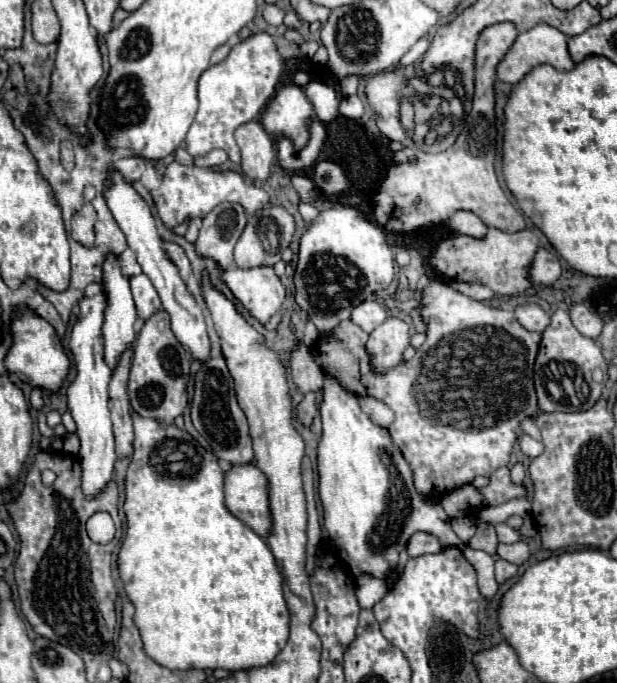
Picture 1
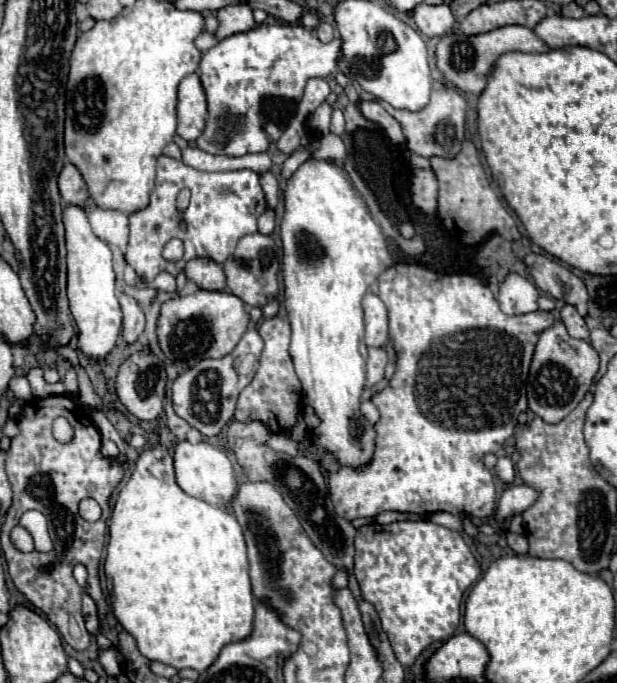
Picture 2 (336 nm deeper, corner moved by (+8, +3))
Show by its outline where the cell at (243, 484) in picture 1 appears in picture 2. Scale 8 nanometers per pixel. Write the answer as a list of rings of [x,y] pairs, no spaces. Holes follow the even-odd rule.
[[[182,441],[182,443],[178,443],[174,449],[174,469],[176,469],[178,485],[186,493],[190,493],[192,497],[198,497],[210,505],[226,507],[226,505],[230,505],[230,501],[234,499],[234,495],[238,491],[230,459],[226,457],[226,453],[222,449],[212,447],[206,441],[200,441],[200,443]]]

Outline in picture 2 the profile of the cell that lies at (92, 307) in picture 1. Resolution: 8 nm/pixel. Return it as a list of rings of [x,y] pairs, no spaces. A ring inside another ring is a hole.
[[[70,205],[64,209],[64,227],[66,227],[66,261],[68,261],[68,301],[70,313],[78,329],[78,349],[94,363],[106,359],[116,347],[116,339],[122,331],[122,309],[114,293],[114,269],[110,247],[100,241],[88,223],[86,211],[82,207]]]

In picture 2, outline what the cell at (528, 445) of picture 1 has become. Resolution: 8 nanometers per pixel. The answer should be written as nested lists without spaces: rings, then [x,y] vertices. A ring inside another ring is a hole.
[[[500,457],[496,463],[496,473],[502,481],[512,481],[514,479],[514,465],[508,457]]]

